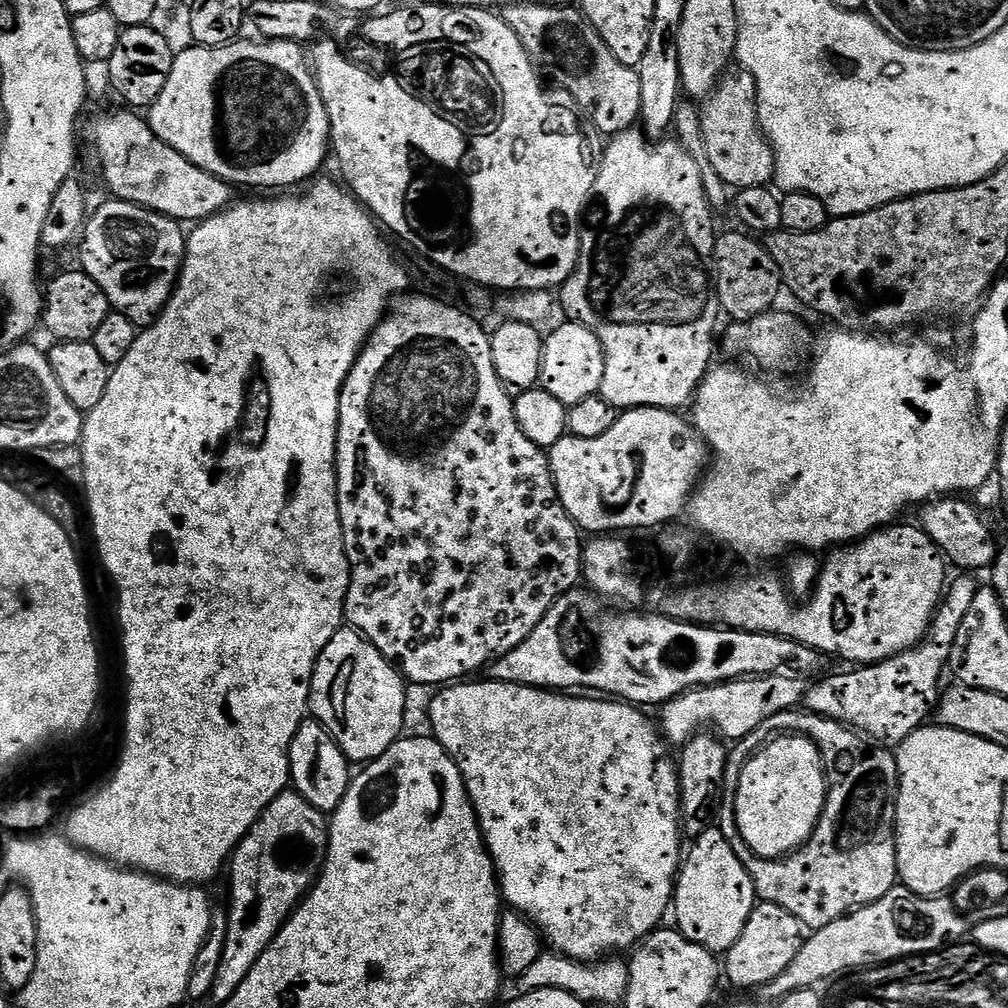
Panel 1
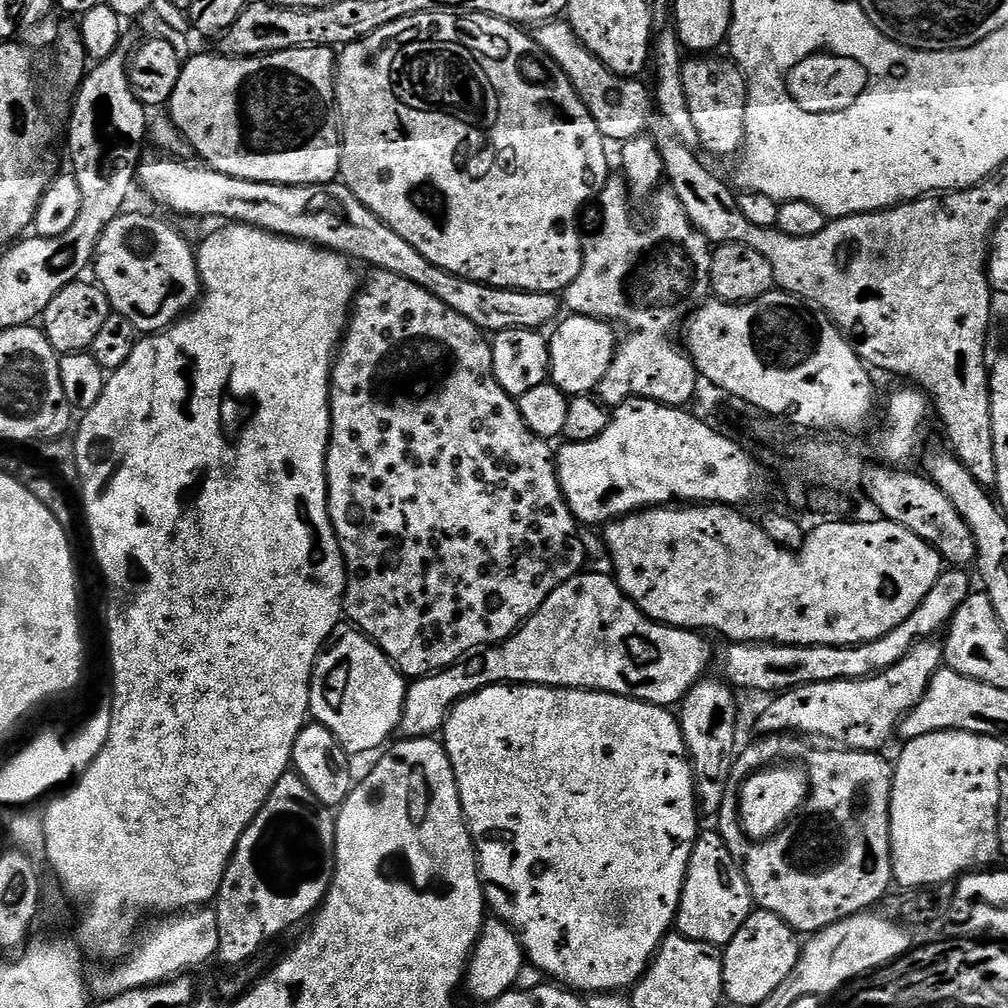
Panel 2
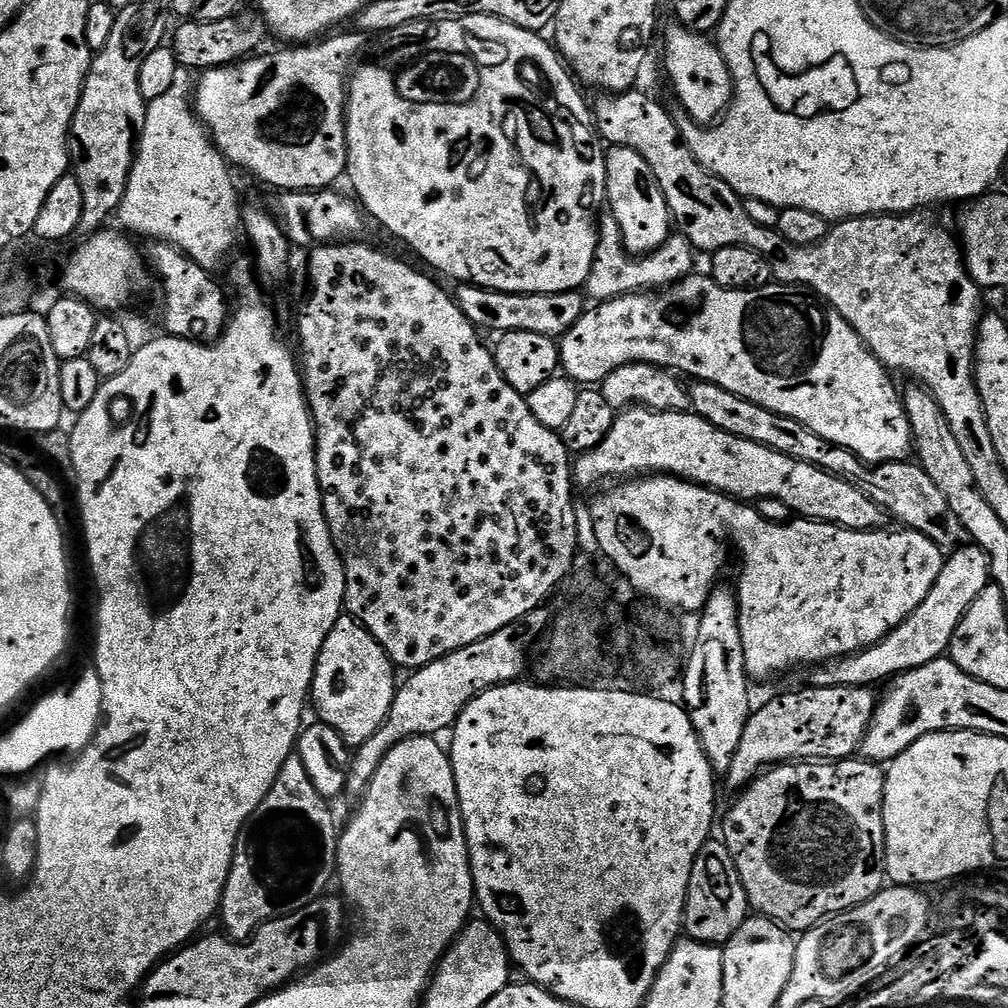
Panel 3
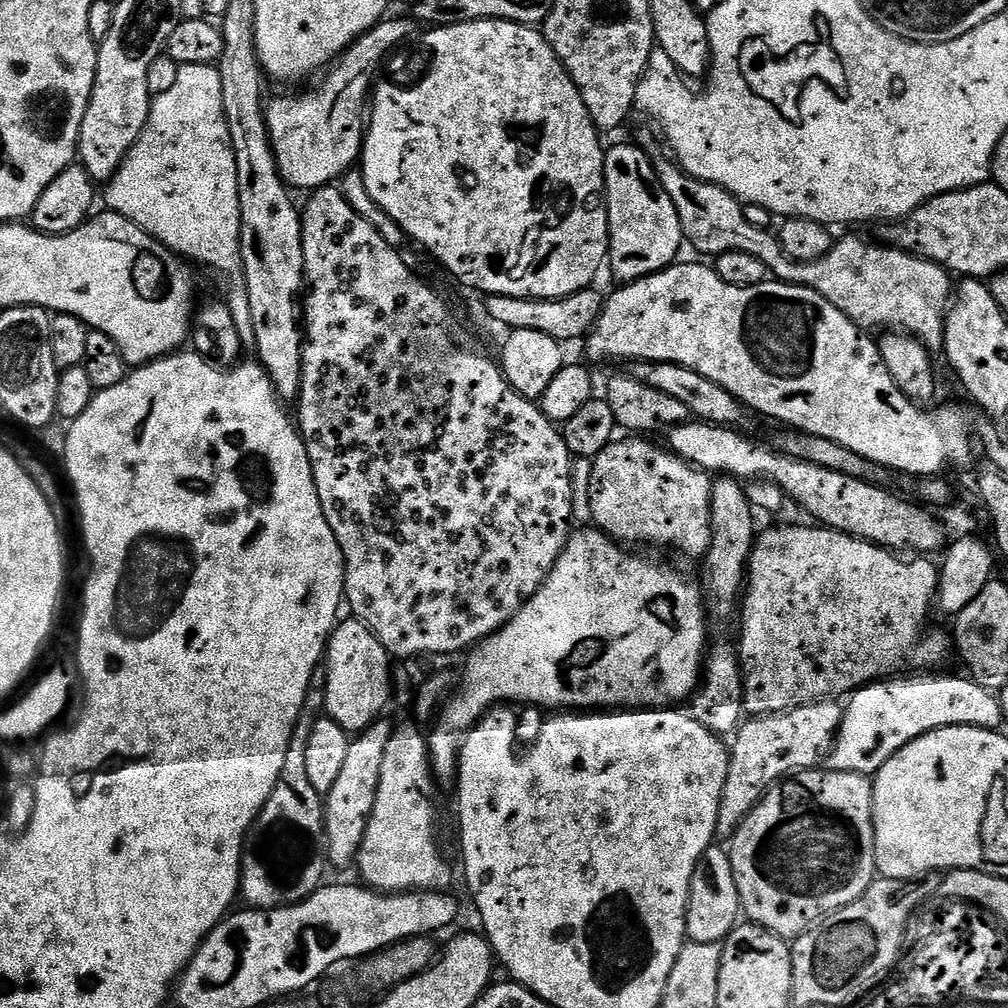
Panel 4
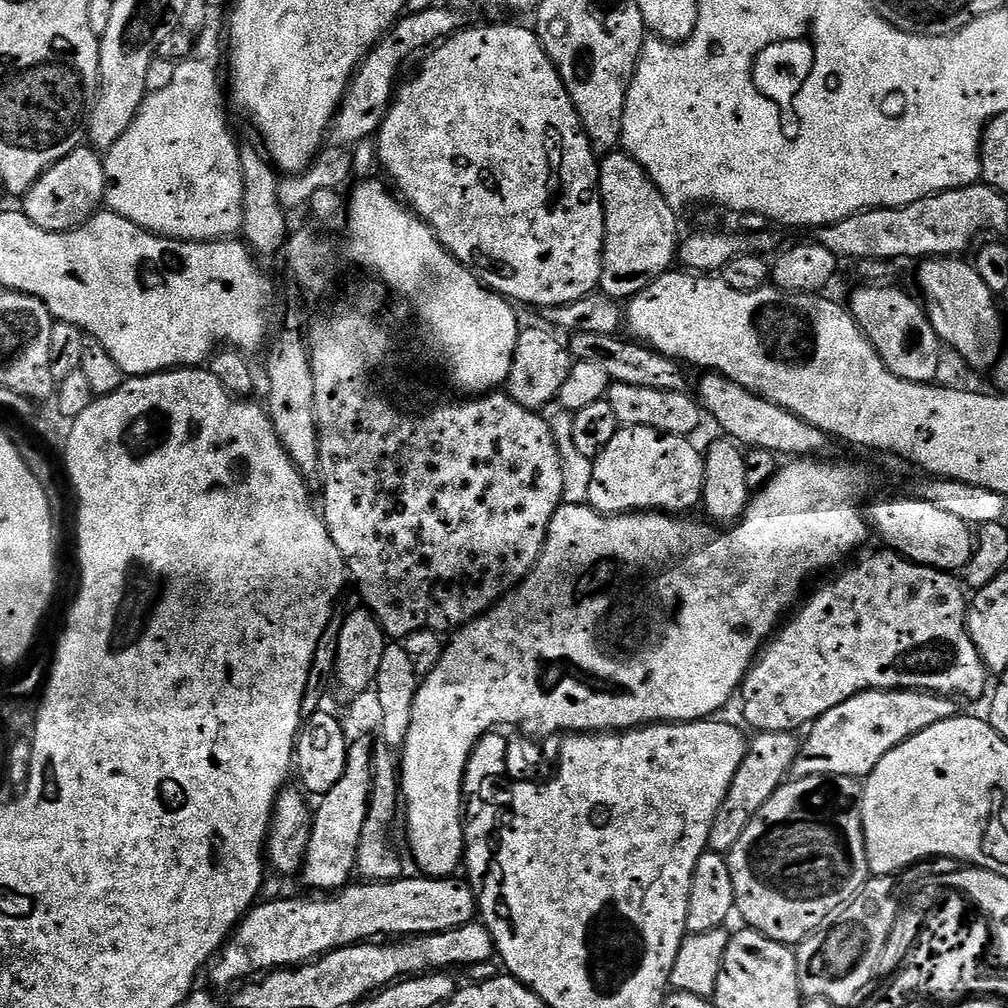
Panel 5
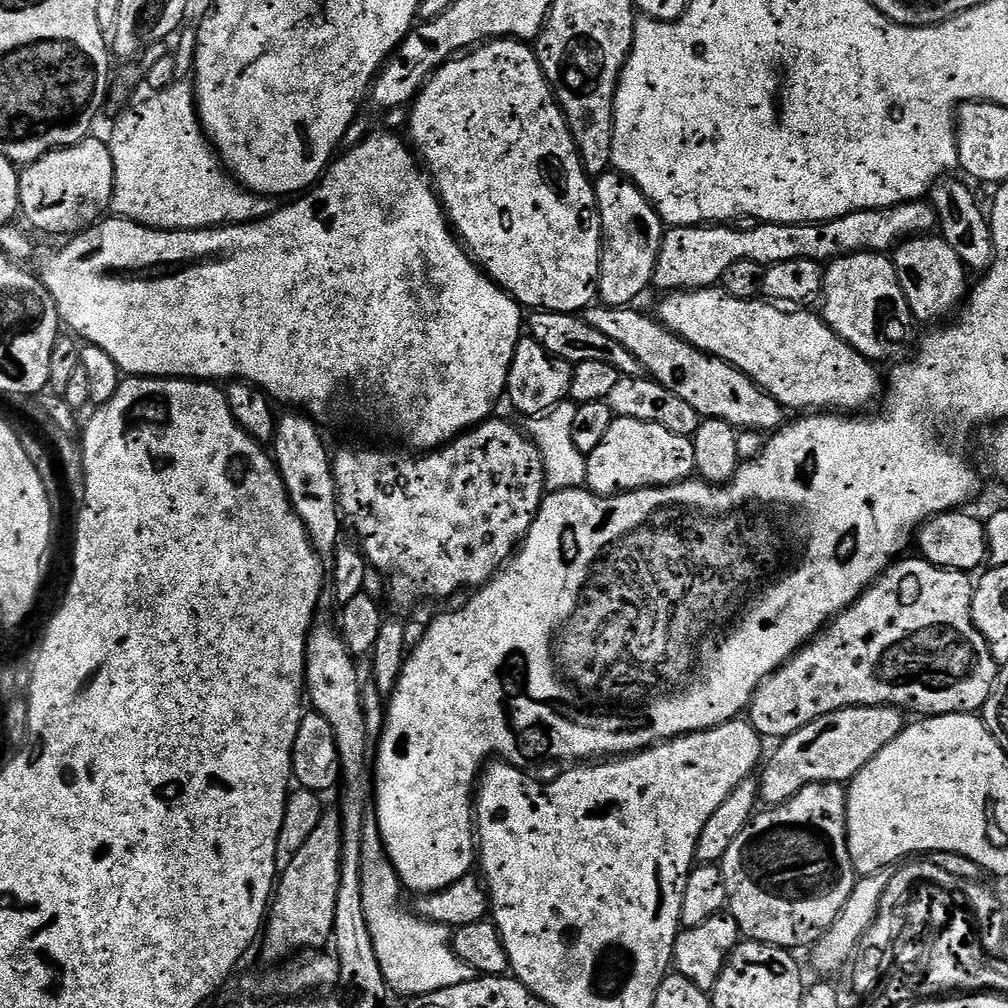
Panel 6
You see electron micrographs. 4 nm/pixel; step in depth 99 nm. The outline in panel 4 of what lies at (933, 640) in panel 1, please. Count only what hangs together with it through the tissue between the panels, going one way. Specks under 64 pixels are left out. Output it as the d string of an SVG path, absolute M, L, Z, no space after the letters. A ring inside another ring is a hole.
M839 699L817 700L815 704L803 704L788 712L775 712L765 716L745 719L734 733L730 744L726 786L722 786L722 798L718 806L716 836L731 841L742 822L754 810L769 788L777 780L807 769L825 759L836 743L836 732L844 721L845 705Z

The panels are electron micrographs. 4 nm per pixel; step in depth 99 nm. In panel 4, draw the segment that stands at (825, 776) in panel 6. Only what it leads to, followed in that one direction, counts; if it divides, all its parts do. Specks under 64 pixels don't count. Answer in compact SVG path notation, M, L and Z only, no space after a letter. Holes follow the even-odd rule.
M920 674L924 676L908 676L905 680L900 678L884 678L879 682L865 684L851 693L844 709L844 721L836 732L836 743L826 757L826 764L833 772L857 772L872 778L880 768L898 754L910 742L920 736L930 734L939 728L950 726L974 726L975 728L999 729L1000 719L1005 719L1006 714L1000 709L999 699L988 689L978 686L967 675L961 676L936 676L940 674Z

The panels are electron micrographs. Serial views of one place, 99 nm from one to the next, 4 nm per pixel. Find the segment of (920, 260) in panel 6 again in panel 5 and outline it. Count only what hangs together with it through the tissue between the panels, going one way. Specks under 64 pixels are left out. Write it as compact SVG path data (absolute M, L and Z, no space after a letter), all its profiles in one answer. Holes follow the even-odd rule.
M933 256L919 261L917 268L920 268L916 272L916 284L920 287L921 292L919 295L922 297L924 310L938 334L941 345L948 347L949 344L972 368L995 369L996 361L1002 355L1002 349L1000 349L1000 312L996 309L997 297L990 290L990 286L986 286L986 282L982 282L975 267L969 261L967 264L964 258Z

